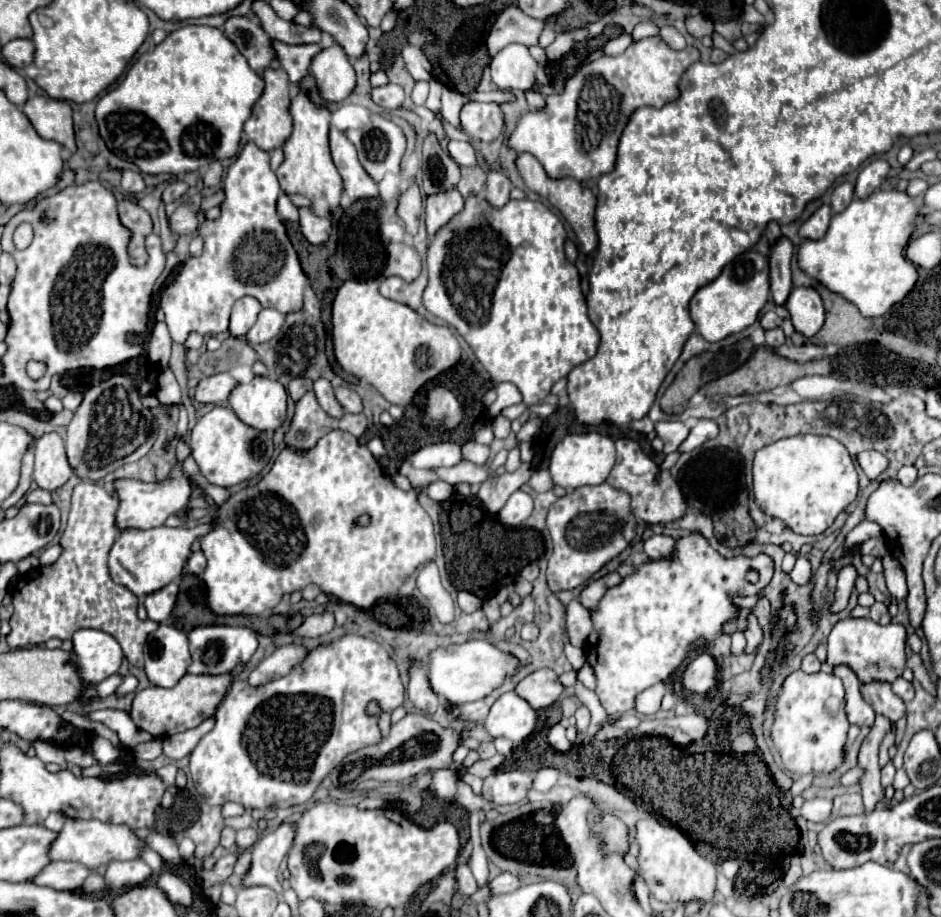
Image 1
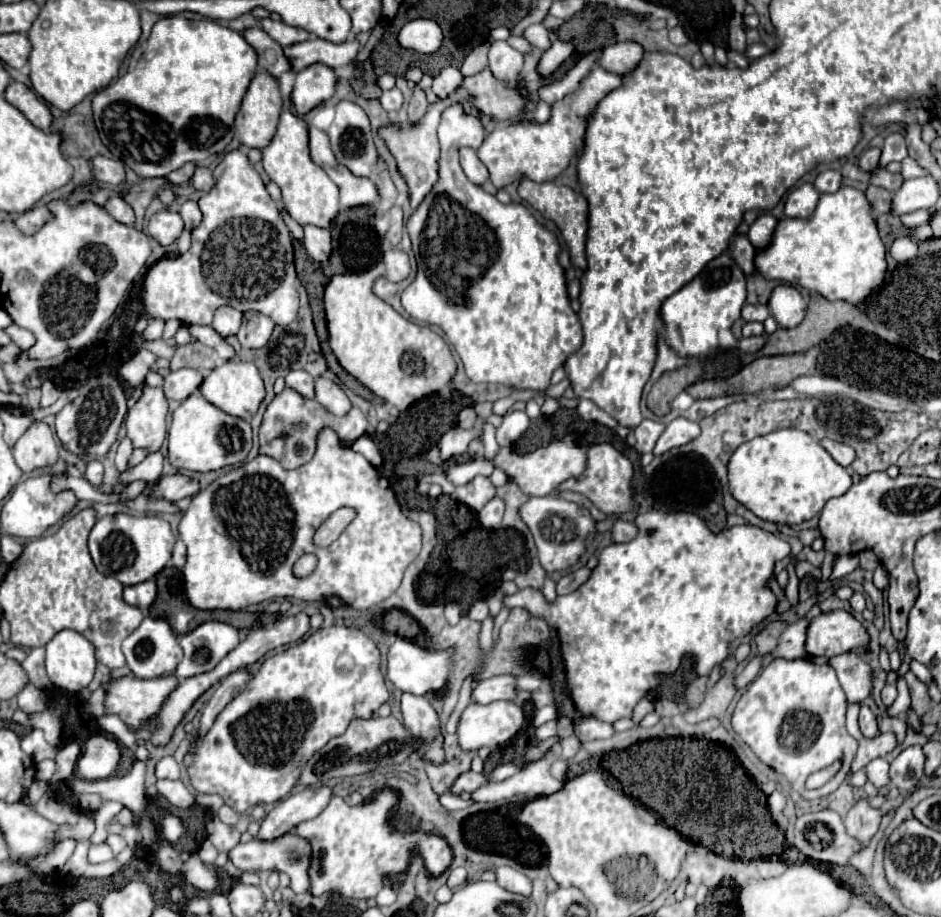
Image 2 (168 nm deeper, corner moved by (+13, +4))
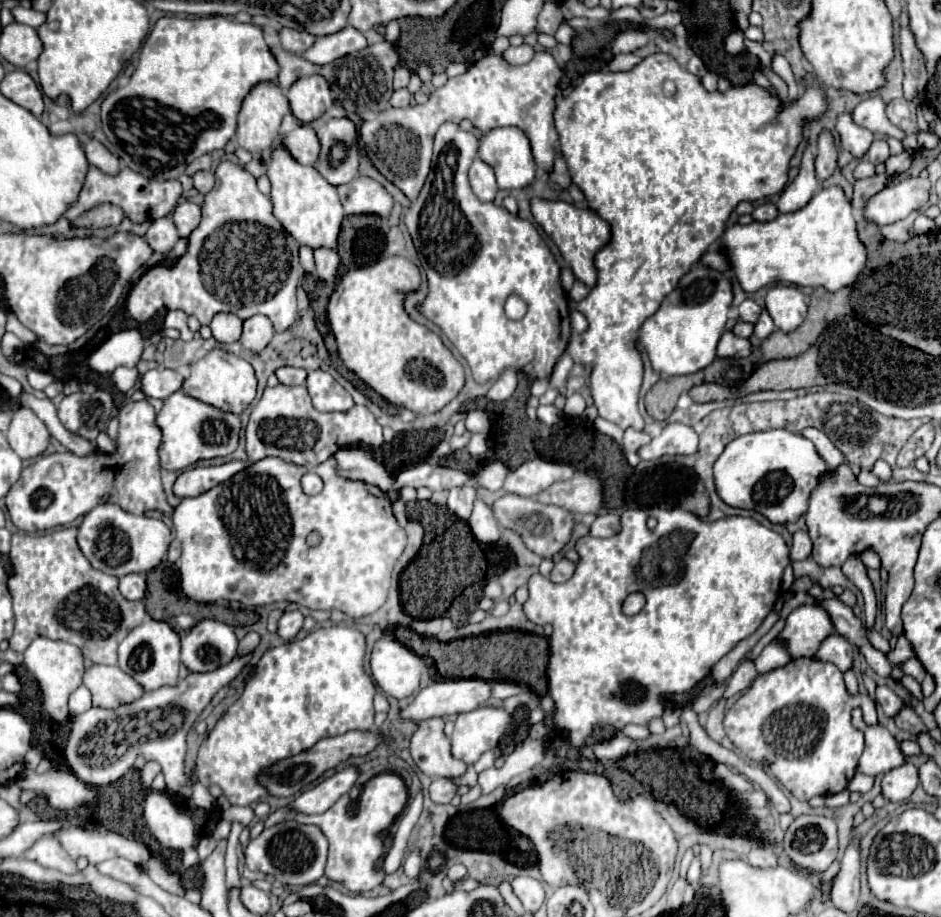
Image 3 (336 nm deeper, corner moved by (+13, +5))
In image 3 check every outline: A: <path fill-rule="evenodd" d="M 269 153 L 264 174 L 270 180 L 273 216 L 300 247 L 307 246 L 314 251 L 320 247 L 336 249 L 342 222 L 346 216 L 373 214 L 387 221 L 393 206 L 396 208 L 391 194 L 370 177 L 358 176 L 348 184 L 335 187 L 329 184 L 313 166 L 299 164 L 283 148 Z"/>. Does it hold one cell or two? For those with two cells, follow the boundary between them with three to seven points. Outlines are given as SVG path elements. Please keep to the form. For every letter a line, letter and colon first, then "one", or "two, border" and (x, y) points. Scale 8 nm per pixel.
A: two, border (337, 187), (336, 192), (343, 212), (346, 215)

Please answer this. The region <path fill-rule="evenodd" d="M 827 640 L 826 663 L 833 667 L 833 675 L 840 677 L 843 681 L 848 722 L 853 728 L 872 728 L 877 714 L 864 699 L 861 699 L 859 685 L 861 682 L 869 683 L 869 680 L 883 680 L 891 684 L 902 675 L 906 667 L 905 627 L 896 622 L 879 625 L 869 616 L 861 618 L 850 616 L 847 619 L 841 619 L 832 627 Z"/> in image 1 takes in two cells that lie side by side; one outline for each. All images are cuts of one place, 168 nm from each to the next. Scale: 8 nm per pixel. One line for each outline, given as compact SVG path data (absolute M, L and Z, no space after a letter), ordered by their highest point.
M869 616L861 618L847 617L838 621L826 641L828 650L826 663L831 667L848 665L856 673L858 680L869 683L869 680L883 680L892 683L902 675L905 669L905 646L907 634L905 627L896 622L879 625Z
M842 664L833 667L833 675L840 677L844 684L846 705L845 710L848 722L853 728L872 728L874 726L876 713L872 707L861 699L859 685L860 681L851 667Z

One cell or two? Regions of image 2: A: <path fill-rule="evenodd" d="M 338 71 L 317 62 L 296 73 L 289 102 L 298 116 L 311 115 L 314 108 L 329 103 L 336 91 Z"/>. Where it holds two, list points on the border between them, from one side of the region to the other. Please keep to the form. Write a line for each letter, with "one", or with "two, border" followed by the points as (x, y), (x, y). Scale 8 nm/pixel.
A: one

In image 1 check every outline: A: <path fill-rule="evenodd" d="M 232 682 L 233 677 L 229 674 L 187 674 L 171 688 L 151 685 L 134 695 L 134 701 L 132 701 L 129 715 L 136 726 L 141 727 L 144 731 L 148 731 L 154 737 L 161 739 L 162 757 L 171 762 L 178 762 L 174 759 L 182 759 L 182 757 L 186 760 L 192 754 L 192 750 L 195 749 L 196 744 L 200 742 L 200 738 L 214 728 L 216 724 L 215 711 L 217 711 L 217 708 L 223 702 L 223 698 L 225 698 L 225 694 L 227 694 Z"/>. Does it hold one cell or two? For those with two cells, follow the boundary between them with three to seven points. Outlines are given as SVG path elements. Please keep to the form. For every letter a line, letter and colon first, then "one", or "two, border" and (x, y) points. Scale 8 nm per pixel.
A: two, border (214, 716), (211, 715), (200, 724), (181, 732), (170, 734), (161, 740)

